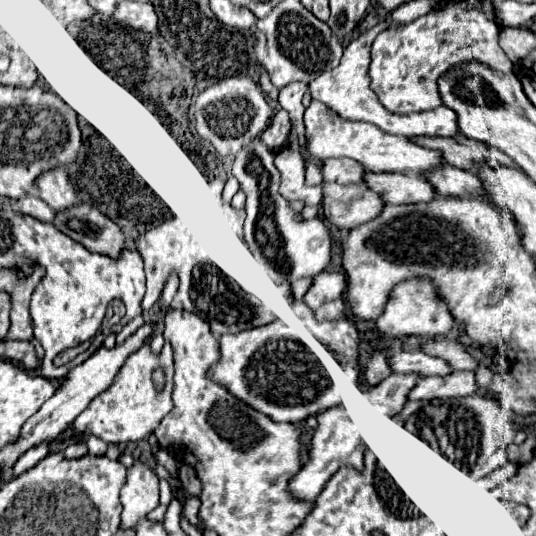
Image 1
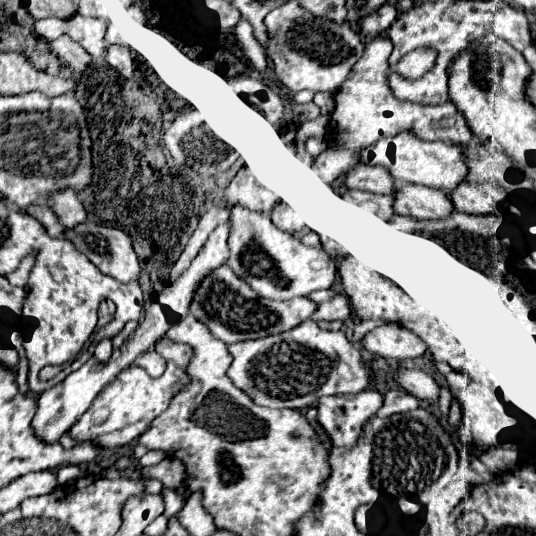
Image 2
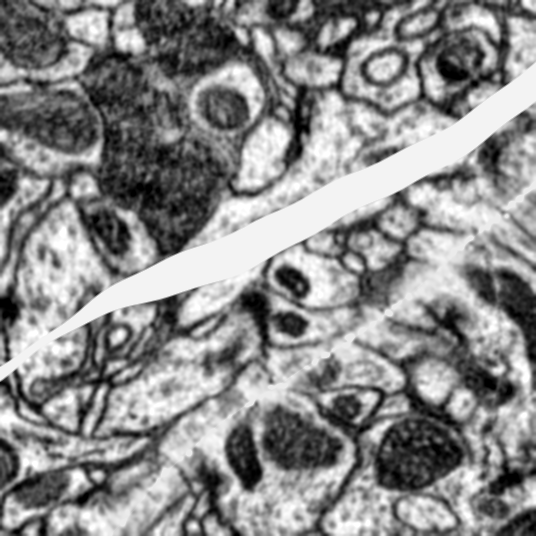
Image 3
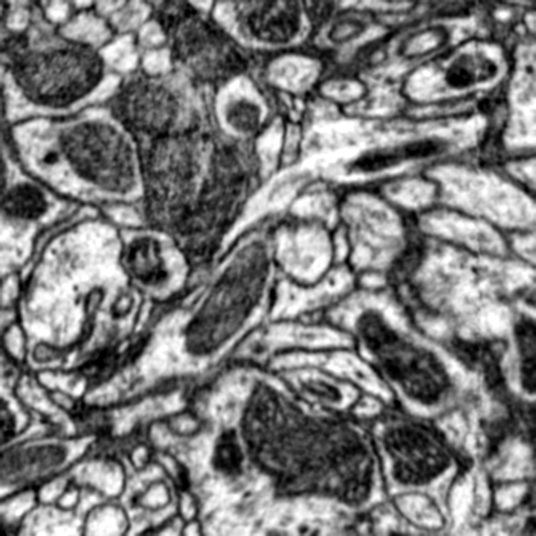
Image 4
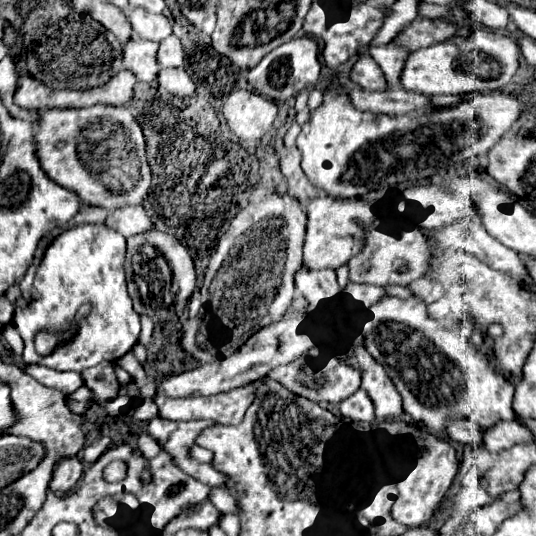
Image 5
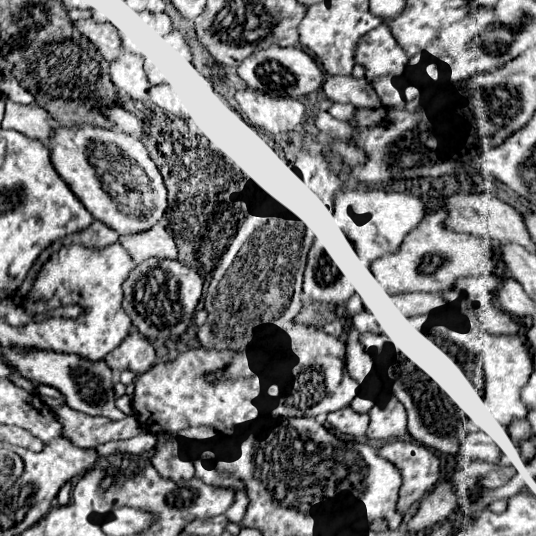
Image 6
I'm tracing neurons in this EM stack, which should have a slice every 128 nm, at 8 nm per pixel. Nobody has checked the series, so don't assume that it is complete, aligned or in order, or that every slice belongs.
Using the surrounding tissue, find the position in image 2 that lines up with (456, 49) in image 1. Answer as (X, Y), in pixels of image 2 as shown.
(479, 37)

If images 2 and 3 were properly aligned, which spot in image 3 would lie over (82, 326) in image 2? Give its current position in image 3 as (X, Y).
(80, 341)

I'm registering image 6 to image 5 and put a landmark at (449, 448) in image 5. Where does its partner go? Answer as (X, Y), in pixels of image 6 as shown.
(439, 452)

